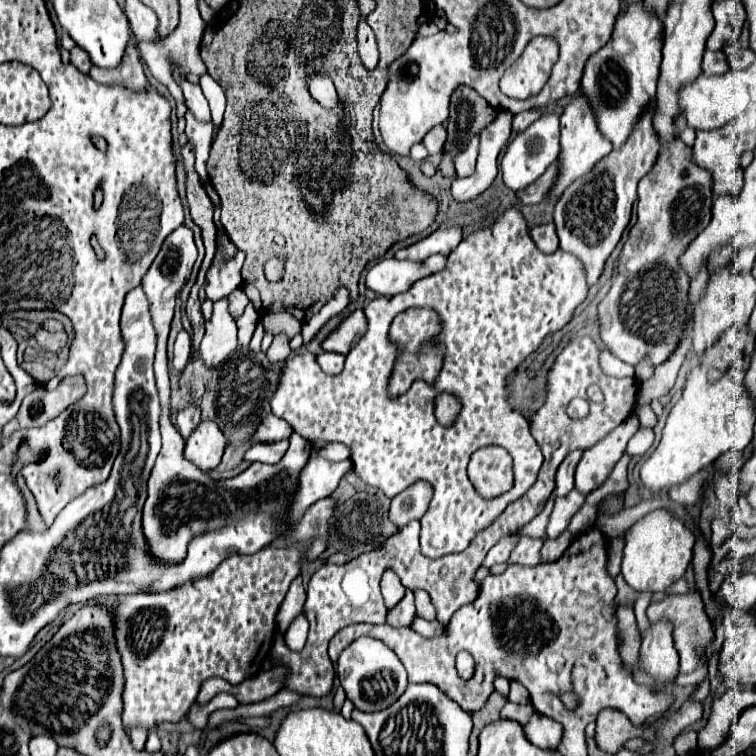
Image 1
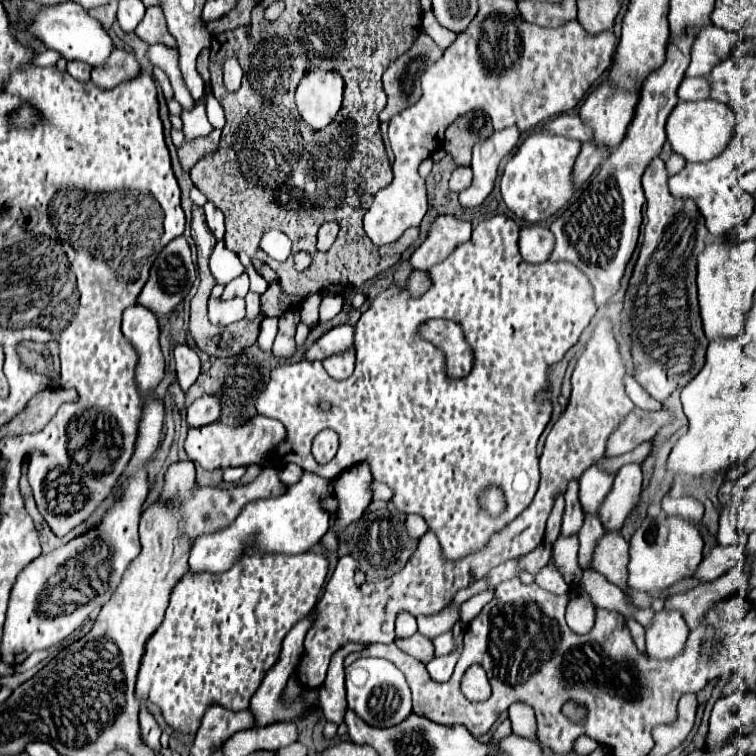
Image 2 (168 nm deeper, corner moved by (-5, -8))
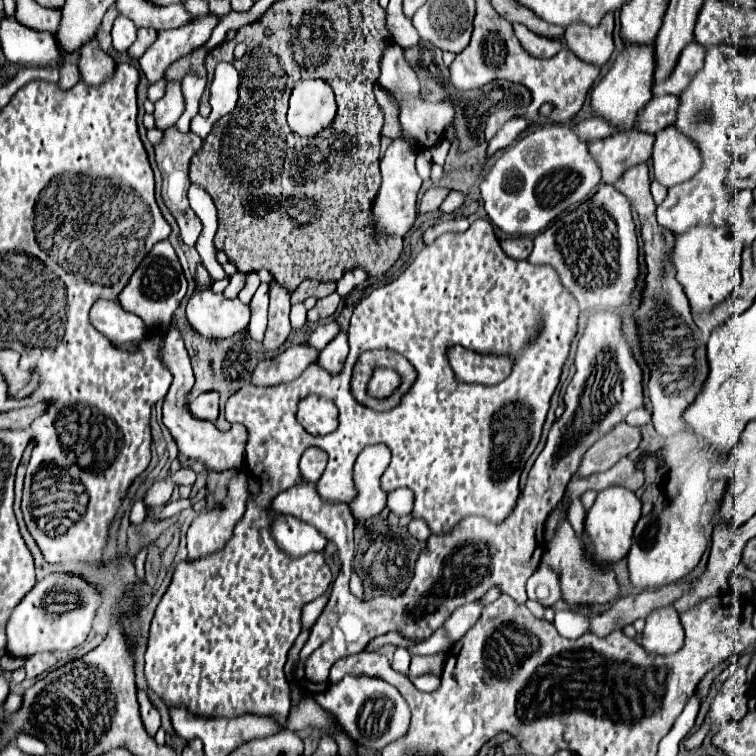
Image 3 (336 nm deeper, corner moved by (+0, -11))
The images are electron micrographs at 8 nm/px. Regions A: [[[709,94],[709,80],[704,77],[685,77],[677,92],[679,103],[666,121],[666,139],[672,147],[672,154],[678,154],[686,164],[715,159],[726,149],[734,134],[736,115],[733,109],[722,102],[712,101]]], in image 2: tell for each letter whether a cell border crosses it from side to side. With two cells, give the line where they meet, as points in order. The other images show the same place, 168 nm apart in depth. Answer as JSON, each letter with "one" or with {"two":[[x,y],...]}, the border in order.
{"A":{"two":[[708,98],[693,101],[679,102]]}}

